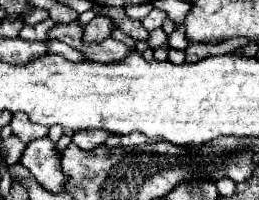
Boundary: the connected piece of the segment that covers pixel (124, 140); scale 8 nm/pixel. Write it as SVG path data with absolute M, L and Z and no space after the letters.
M133 132L128 135L121 136L120 145L124 147L137 146L149 142L148 138L139 132Z

